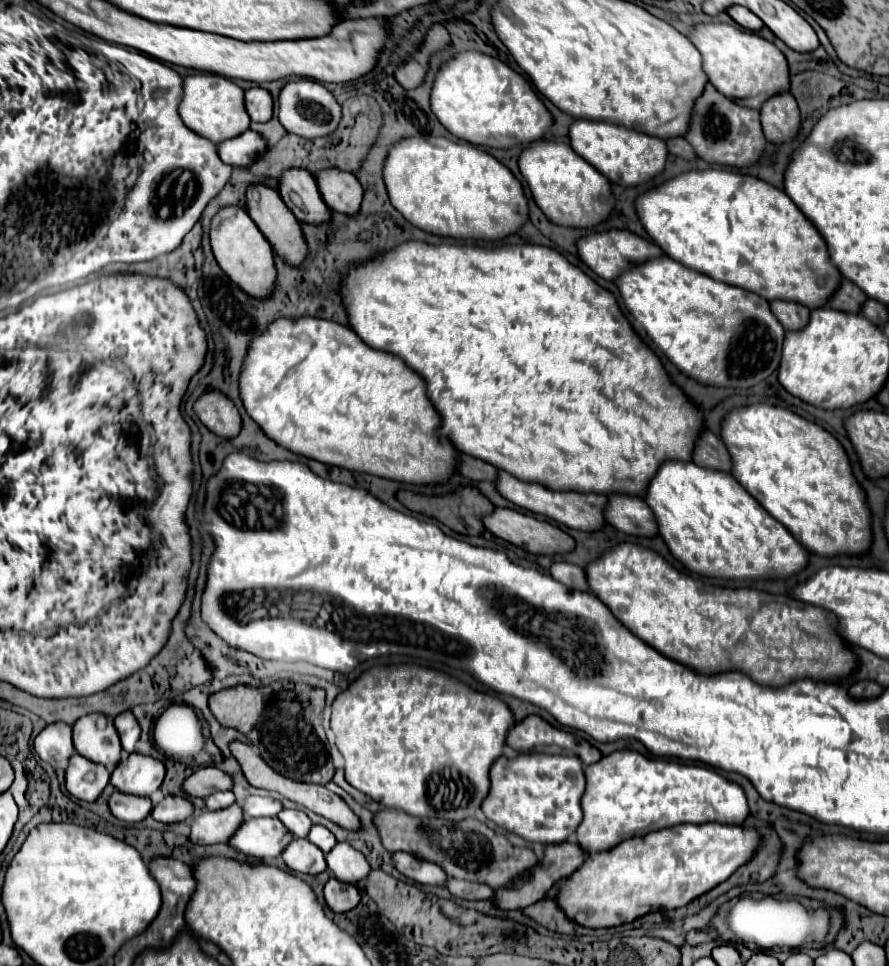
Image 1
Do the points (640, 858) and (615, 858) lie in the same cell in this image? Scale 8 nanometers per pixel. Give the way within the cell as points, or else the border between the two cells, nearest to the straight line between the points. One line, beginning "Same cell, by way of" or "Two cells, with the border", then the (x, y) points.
Same cell, by way of (626, 862)

